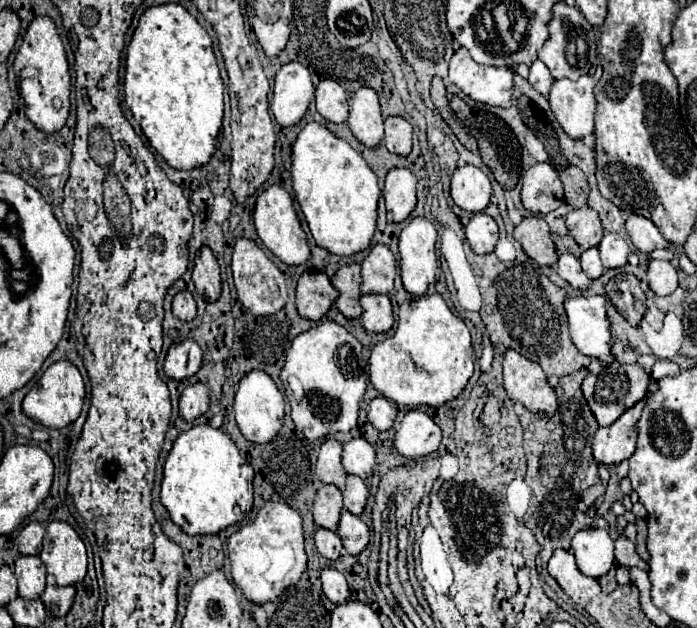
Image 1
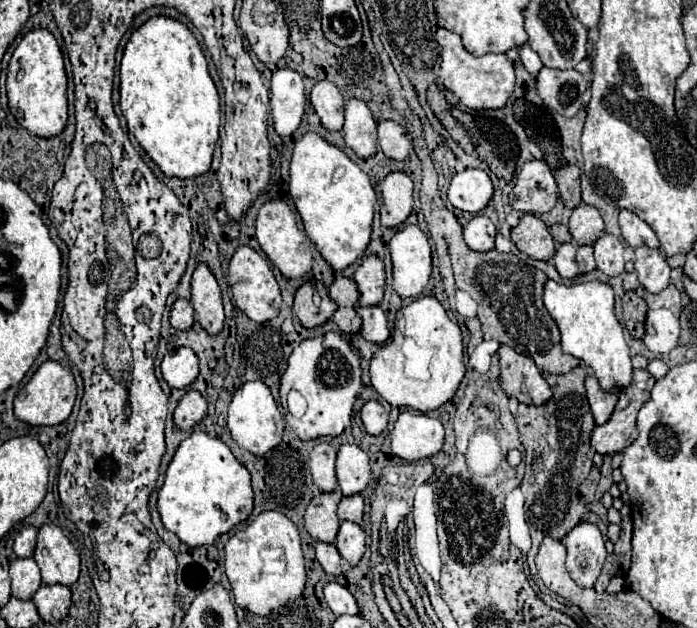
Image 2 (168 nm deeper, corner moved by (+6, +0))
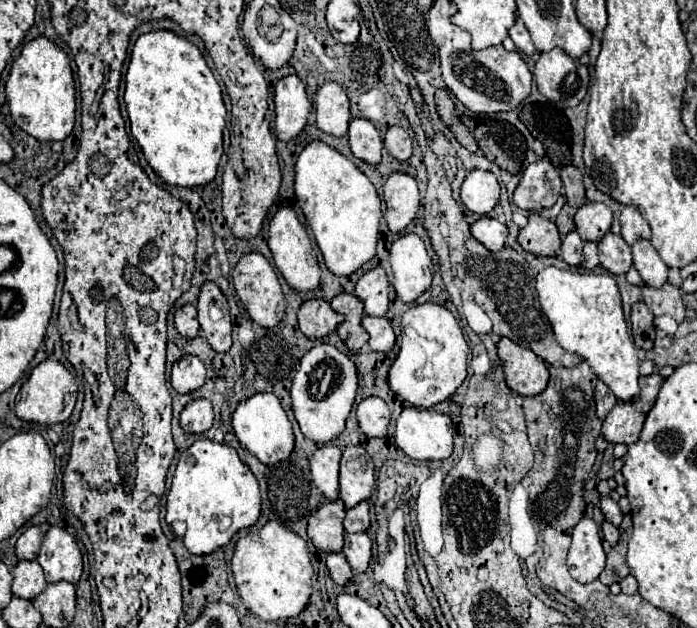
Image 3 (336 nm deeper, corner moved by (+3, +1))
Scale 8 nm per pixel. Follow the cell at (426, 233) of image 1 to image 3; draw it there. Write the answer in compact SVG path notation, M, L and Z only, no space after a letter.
M401 235L389 251L393 269L393 287L401 301L413 303L433 281L433 261L429 265L429 253L419 235Z

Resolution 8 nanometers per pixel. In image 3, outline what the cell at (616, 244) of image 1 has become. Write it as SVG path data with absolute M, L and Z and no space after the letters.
M611 231L599 241L599 257L601 267L611 271L613 275L623 275L631 267L631 247L621 235L615 235Z

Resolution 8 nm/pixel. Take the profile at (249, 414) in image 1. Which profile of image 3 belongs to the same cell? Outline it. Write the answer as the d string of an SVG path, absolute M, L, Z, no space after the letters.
M255 393L249 399L241 401L237 409L233 411L233 431L241 443L243 449L247 449L251 455L255 455L265 465L275 465L289 457L293 451L293 429L291 421L287 419L279 399L273 393Z

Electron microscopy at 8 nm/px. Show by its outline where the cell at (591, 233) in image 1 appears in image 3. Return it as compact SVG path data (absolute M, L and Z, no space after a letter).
M587 203L577 209L575 225L583 241L599 241L611 227L611 209L605 203Z

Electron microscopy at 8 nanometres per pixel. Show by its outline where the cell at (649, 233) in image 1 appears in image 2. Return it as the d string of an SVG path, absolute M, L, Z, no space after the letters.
M620 210L620 230L630 248L638 248L642 244L658 248L658 238L654 230L638 214L630 210Z

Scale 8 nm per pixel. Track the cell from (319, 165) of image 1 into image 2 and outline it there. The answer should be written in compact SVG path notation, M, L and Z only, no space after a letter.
M308 132L294 144L290 196L302 216L308 238L336 272L342 272L364 256L372 232L376 192L370 178L340 148L328 144L320 134Z

